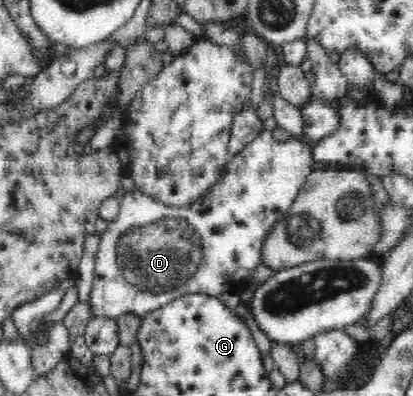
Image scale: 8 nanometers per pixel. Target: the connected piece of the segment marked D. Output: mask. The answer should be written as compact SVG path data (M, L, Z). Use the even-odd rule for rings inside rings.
M263 130L262 133L249 145L241 151L241 153L230 156L229 161L223 174L219 176L219 181L213 184L213 187L202 195L198 204L189 204L188 206L173 207L160 201L154 197L145 195L138 190L131 193L125 193L120 199L119 216L108 223L107 230L101 235L98 252L96 254L96 264L94 266L94 278L92 282L92 290L90 292L90 315L91 317L109 317L117 318L121 314L135 314L140 318L145 317L147 313L155 309L183 297L189 293L206 293L211 297L221 297L223 293L238 293L245 289L246 285L253 279L253 271L263 265L262 247L263 241L267 238L267 234L272 233L275 225L282 221L289 213L289 207L293 205L295 197L303 187L303 183L307 176L314 171L315 160L313 160L312 143L306 140L291 139L287 141L275 141L272 133Z

